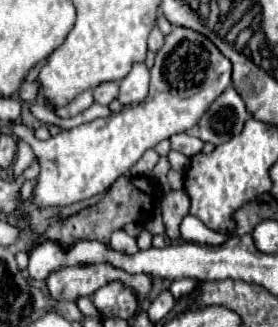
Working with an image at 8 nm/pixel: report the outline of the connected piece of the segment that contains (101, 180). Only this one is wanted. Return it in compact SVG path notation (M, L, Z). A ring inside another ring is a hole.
M174 26L166 36L166 44L156 54L156 64L150 70L150 96L144 102L124 106L118 114L110 114L102 130L98 118L78 128L62 130L44 142L34 138L30 146L38 158L40 174L34 184L32 202L38 208L54 208L102 194L116 178L130 174L130 168L140 160L144 150L196 126L208 106L232 84L230 74L230 60L206 36Z

